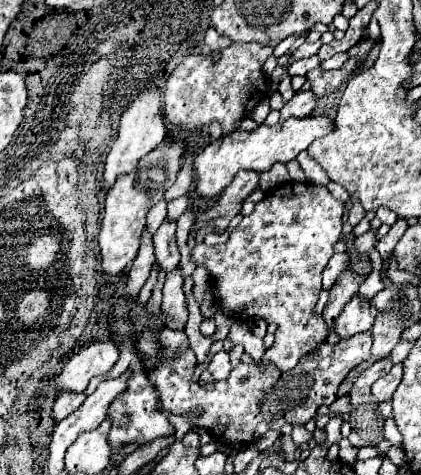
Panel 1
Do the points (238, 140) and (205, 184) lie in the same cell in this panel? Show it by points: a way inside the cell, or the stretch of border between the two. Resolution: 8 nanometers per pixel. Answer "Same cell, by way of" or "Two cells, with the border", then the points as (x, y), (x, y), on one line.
Same cell, by way of (219, 161)

